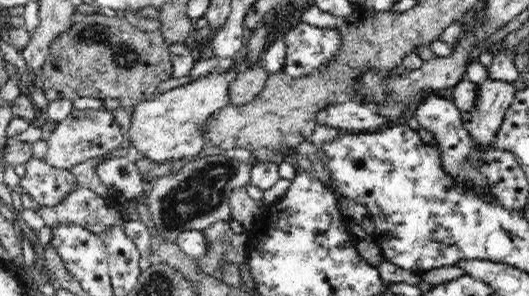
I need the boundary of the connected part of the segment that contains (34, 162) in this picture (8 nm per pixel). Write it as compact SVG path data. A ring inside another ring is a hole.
M33 157L24 166L26 173L21 178L21 188L39 205L59 205L65 196L79 187L70 171L53 168L44 159Z

